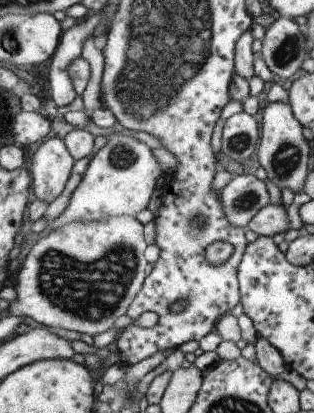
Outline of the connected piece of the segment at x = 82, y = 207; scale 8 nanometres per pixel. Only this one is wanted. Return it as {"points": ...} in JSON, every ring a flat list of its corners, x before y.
{"points":[[113,134,109,136,105,145,93,154,93,157,89,160,80,182,73,190,65,209,49,226,46,226,37,234,36,241,45,237,51,230,71,222,97,221,111,216,134,216,138,211,147,207,148,201,156,193,155,183,157,183,159,175,163,172,165,171,163,171,153,152,145,143,130,135]]}

